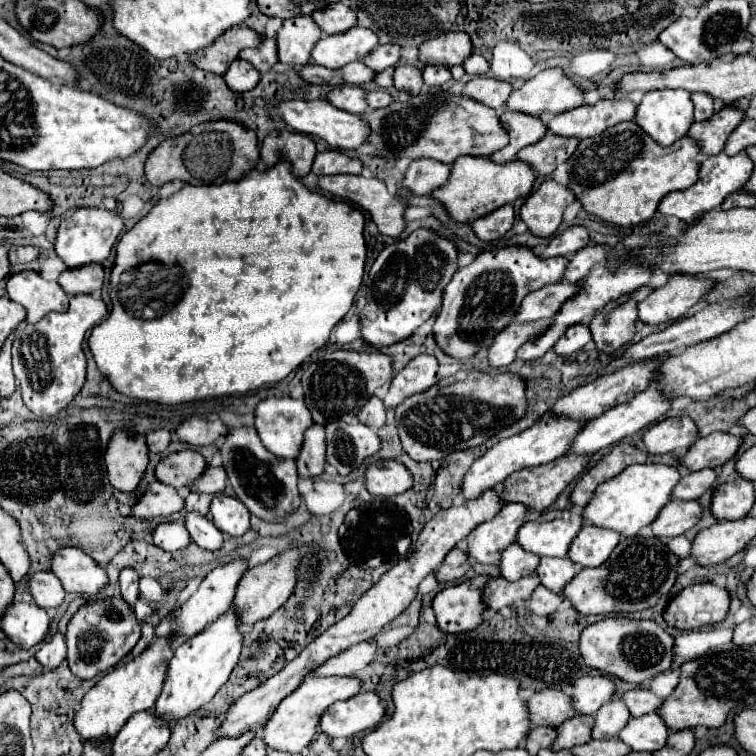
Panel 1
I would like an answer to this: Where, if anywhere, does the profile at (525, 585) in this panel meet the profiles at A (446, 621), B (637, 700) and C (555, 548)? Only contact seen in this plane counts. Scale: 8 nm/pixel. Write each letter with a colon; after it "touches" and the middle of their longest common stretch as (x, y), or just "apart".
A: touches (482, 594)
B: apart
C: apart

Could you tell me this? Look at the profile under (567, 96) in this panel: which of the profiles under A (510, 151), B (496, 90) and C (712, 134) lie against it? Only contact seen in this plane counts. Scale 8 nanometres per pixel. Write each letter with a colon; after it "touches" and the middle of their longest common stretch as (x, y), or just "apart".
A: touches (525, 112)
B: touches (508, 98)
C: apart

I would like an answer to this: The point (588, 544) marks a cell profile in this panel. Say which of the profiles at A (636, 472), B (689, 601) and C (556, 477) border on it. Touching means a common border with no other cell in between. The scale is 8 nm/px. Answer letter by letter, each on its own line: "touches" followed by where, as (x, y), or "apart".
A: touches (602, 528)
B: apart
C: apart

